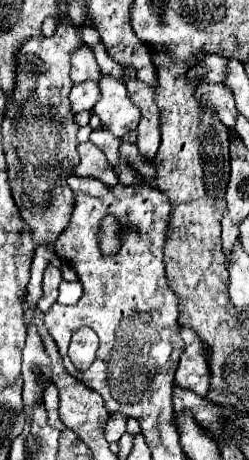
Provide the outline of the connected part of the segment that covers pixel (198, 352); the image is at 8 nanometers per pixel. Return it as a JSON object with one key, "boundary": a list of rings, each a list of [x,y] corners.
{"boundary":[[[182,329],[184,351],[180,355],[180,363],[176,369],[176,387],[190,389],[196,395],[206,395],[208,391],[208,363],[206,363],[206,349],[202,347],[198,335],[190,329]]]}

